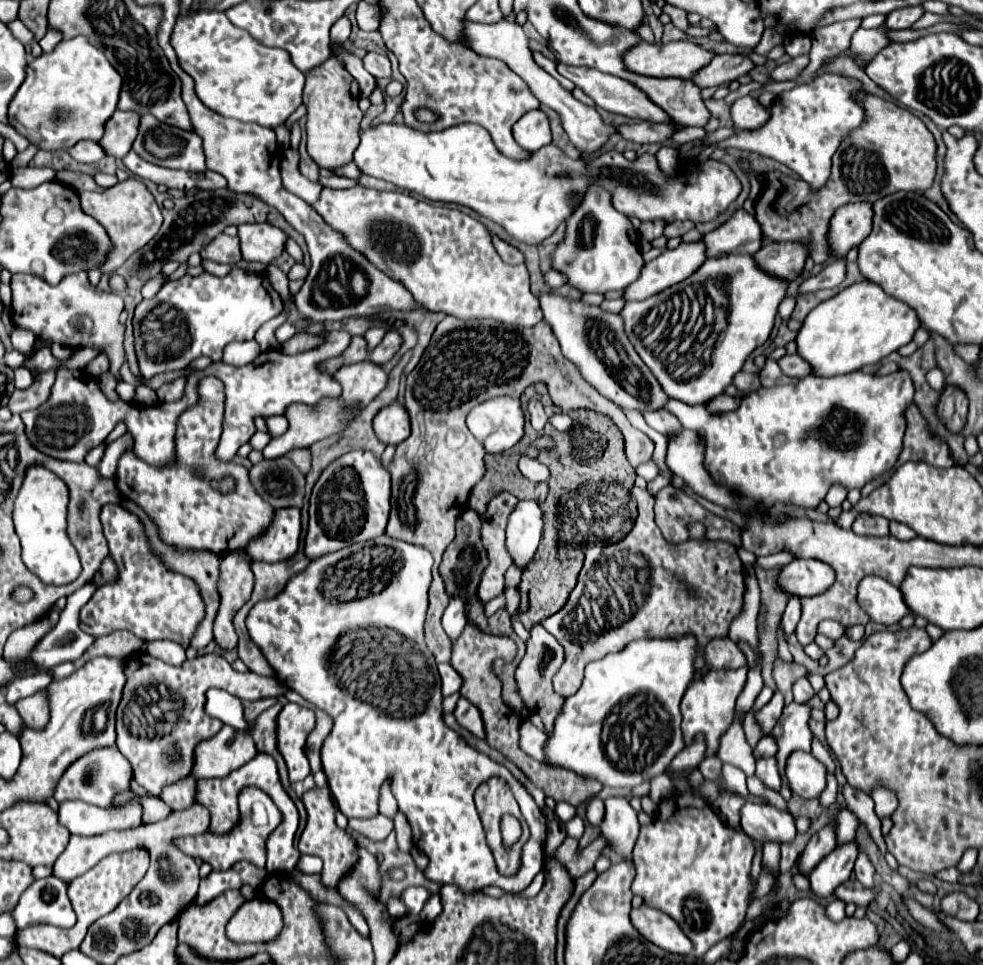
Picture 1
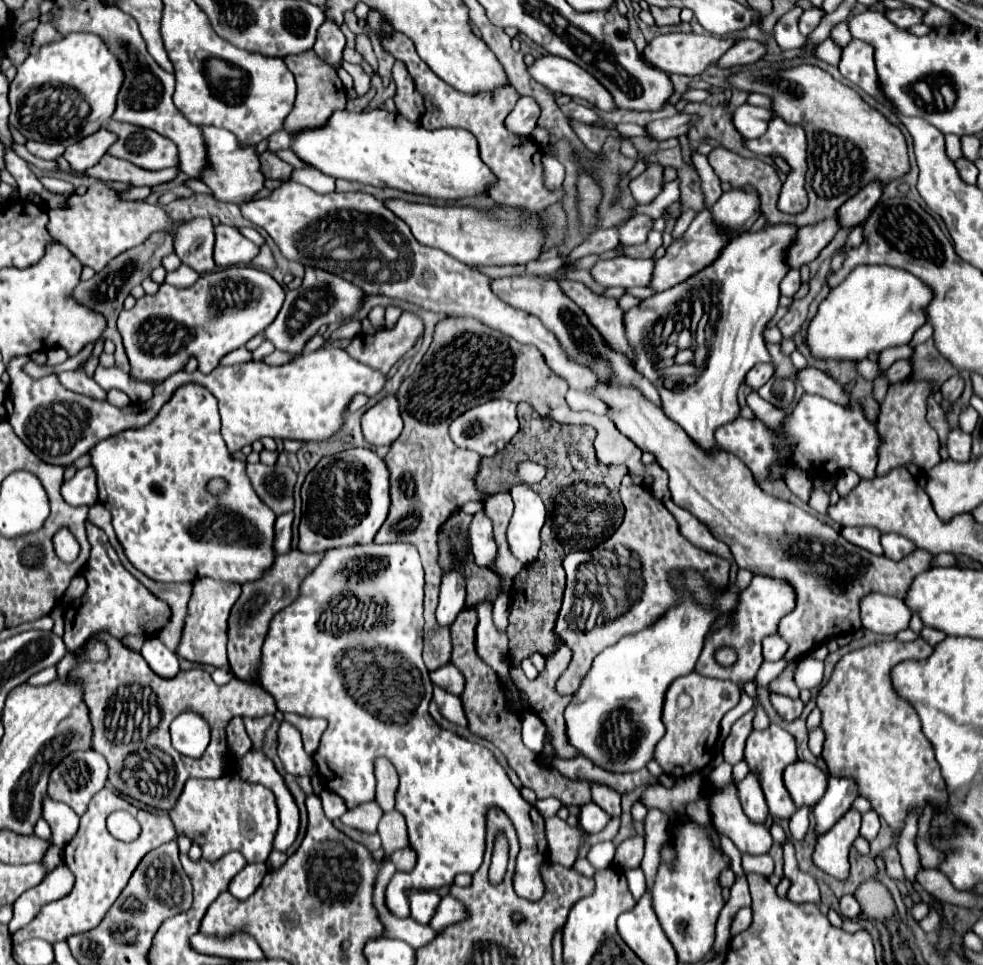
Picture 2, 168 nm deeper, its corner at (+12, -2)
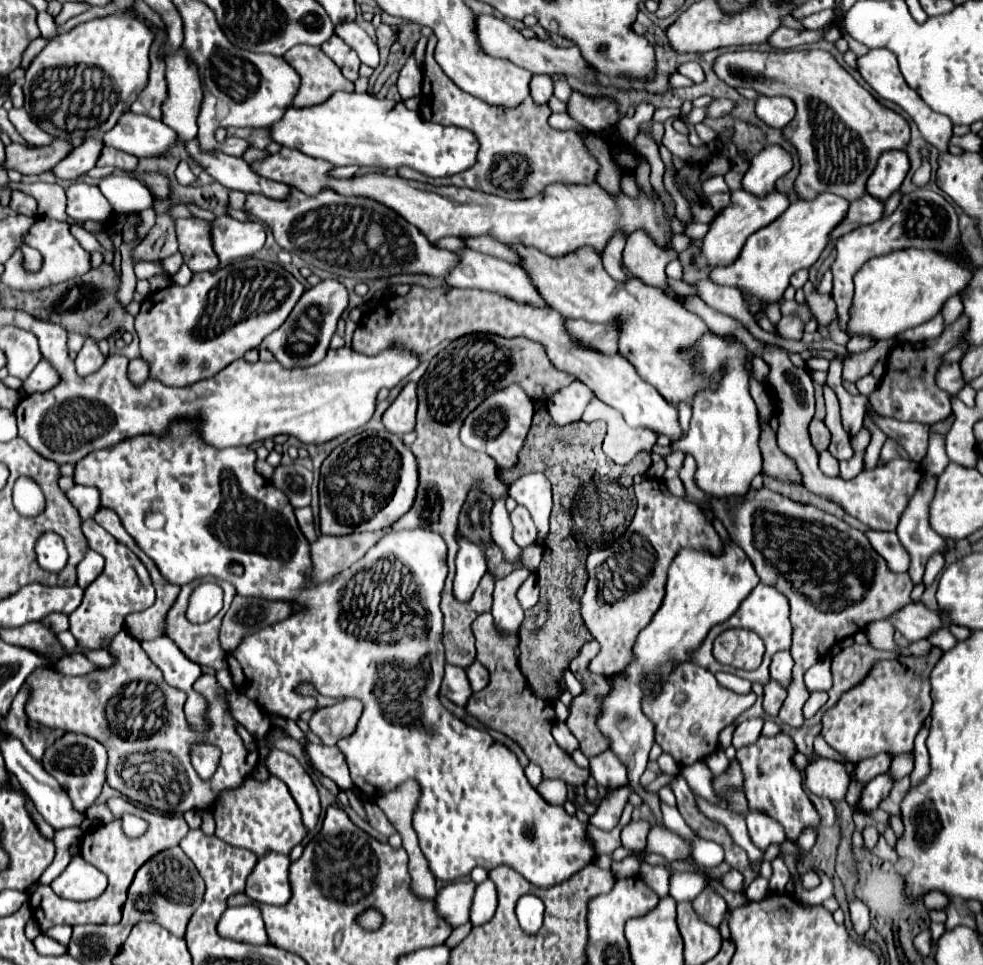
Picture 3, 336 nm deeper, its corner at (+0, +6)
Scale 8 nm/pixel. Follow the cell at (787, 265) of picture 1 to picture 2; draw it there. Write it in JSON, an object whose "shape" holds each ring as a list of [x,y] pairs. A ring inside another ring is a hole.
{"shape":[[[831,216],[827,220],[821,220],[813,226],[803,226],[797,232],[795,244],[789,248],[789,266],[791,268],[801,268],[803,264],[813,262],[819,252],[833,240],[833,236],[839,230],[839,218]]]}

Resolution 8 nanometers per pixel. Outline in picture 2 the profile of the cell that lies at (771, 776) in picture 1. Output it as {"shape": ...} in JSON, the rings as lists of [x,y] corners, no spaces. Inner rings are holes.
{"shape":[[[747,774],[737,784],[737,790],[739,790],[739,800],[741,800],[741,806],[743,806],[745,816],[753,824],[765,824],[767,818],[769,818],[769,810],[767,810],[765,798],[761,796],[761,786],[757,784],[757,778]]]}

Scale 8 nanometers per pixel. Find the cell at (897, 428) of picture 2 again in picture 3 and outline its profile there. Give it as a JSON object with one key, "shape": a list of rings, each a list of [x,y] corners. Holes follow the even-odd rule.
{"shape":[[[959,362],[953,364],[943,364],[937,370],[937,386],[941,390],[961,390],[965,386],[963,378],[961,378],[961,370],[959,370]]]}

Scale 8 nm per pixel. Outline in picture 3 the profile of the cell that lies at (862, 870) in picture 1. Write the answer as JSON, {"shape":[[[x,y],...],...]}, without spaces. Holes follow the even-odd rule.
{"shape":[[[853,900],[849,904],[849,910],[851,910],[851,920],[855,926],[855,932],[859,936],[863,936],[869,930],[869,908],[861,900]]]}

